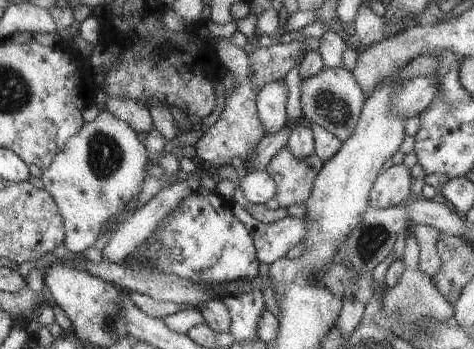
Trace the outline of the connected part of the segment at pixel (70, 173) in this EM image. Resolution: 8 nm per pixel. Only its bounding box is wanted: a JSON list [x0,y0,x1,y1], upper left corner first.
[42,110,152,254]

